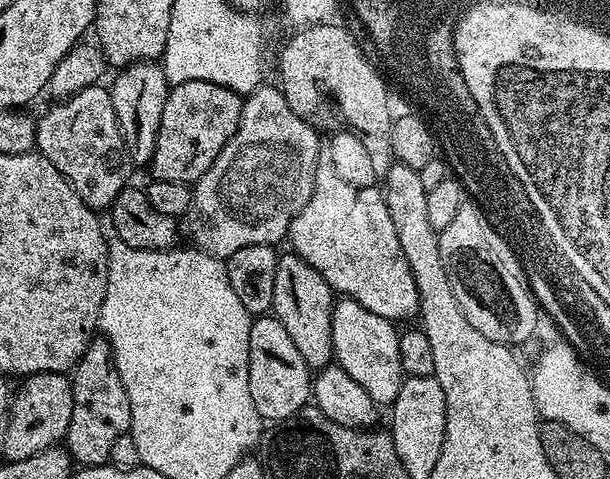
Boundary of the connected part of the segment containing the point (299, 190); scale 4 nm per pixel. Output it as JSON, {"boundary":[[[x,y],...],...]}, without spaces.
{"boundary":[[[263,84],[244,99],[239,129],[217,154],[213,166],[193,185],[191,205],[185,217],[191,231],[190,243],[200,252],[226,261],[245,246],[276,245],[290,233],[291,220],[308,204],[316,184],[316,166],[321,159],[319,136],[296,109],[291,108],[282,89]]]}

